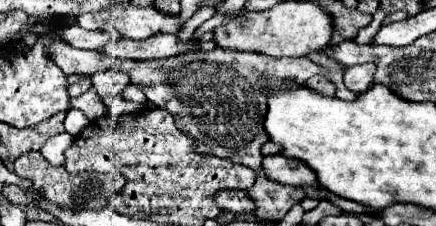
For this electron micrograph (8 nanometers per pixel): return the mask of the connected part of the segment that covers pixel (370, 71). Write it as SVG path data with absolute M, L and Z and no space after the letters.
M371 63L347 67L345 75L343 75L343 83L353 93L365 93L371 87L373 75L375 75L375 65L371 65Z

